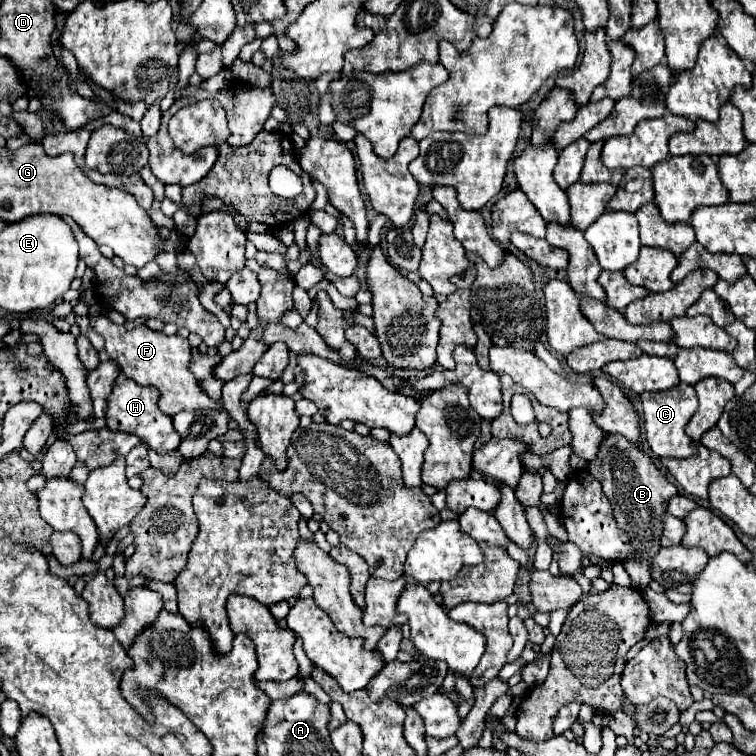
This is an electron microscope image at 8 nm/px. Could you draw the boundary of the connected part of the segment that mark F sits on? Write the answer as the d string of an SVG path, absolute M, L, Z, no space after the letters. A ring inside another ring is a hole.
M107 315L91 317L91 327L103 335L105 351L111 361L117 361L119 370L139 385L151 385L159 389L159 409L173 417L183 409L221 409L221 403L211 401L203 389L199 389L193 373L189 373L191 361L191 345L185 337L165 335L163 331L153 331L147 325L137 325L135 329L127 329L123 325L115 325L107 319Z

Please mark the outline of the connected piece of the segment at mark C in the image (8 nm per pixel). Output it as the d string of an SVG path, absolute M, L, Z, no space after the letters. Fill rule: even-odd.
M679 383L675 389L659 393L641 393L643 417L645 417L645 437L655 457L691 457L695 453L693 441L685 435L685 425L697 409L697 397L693 385Z

